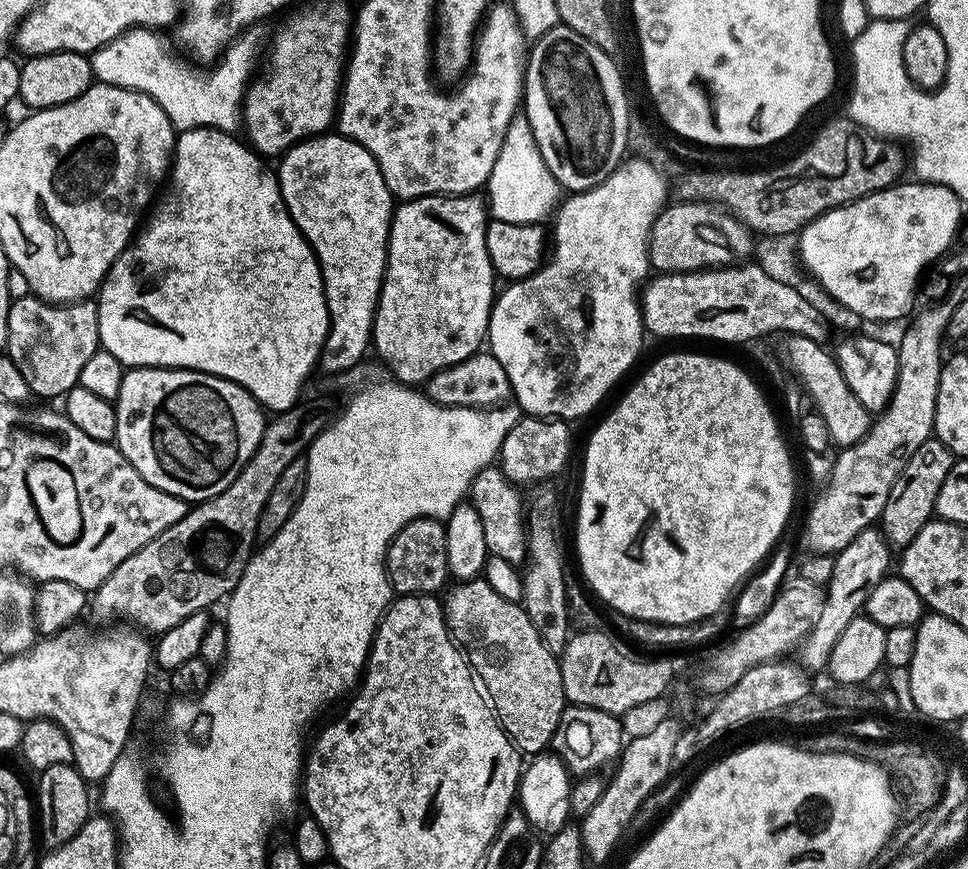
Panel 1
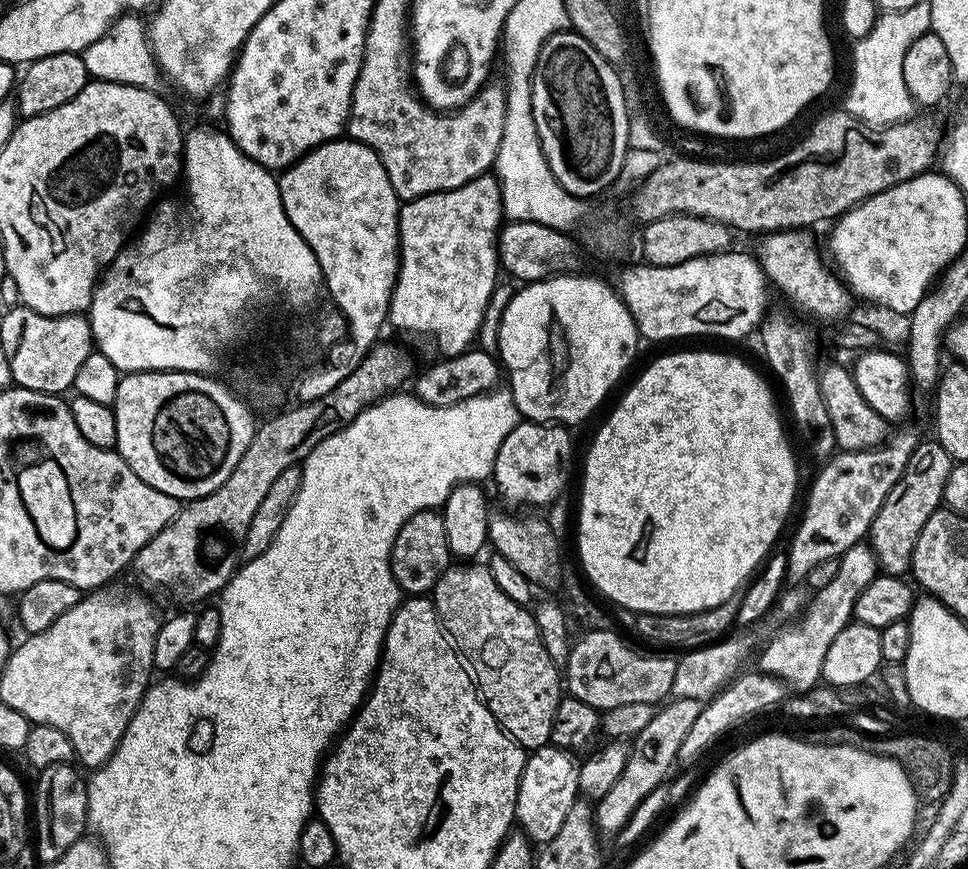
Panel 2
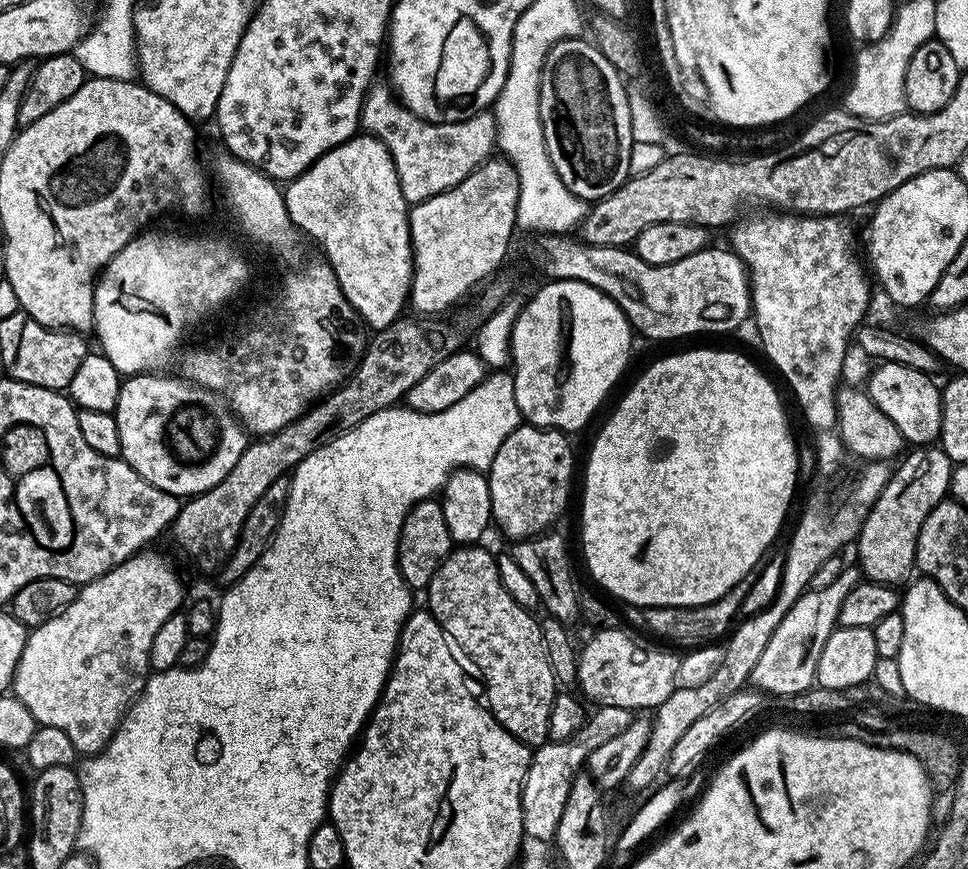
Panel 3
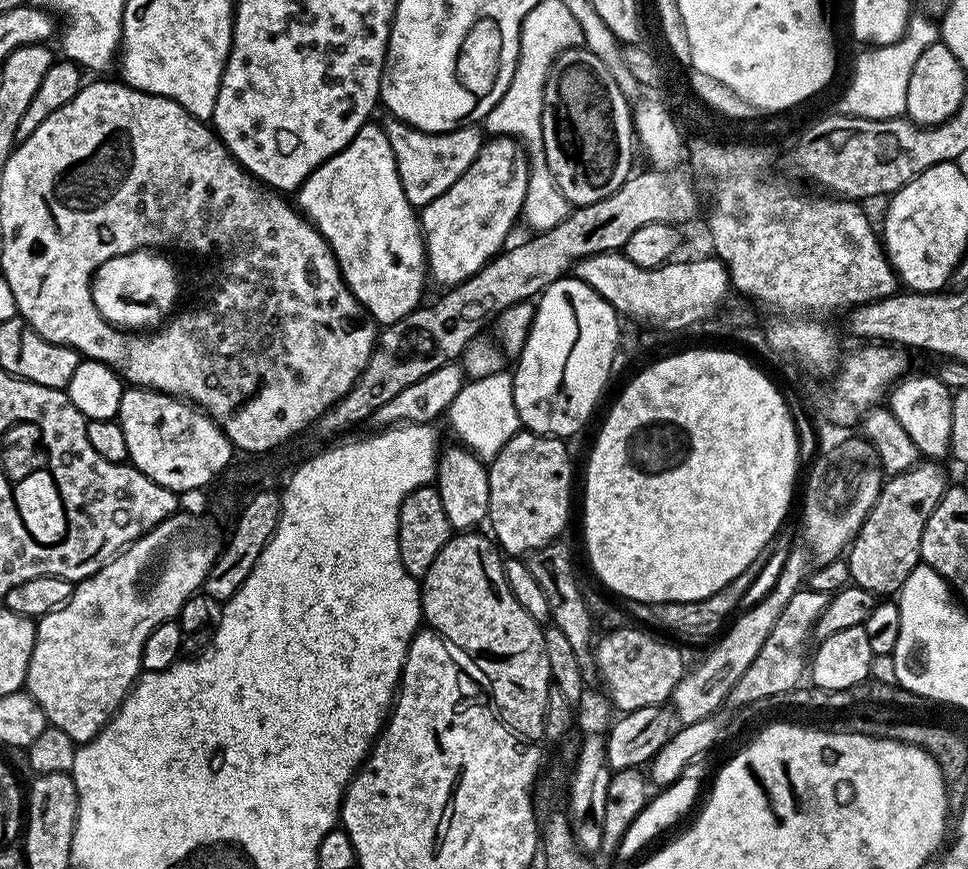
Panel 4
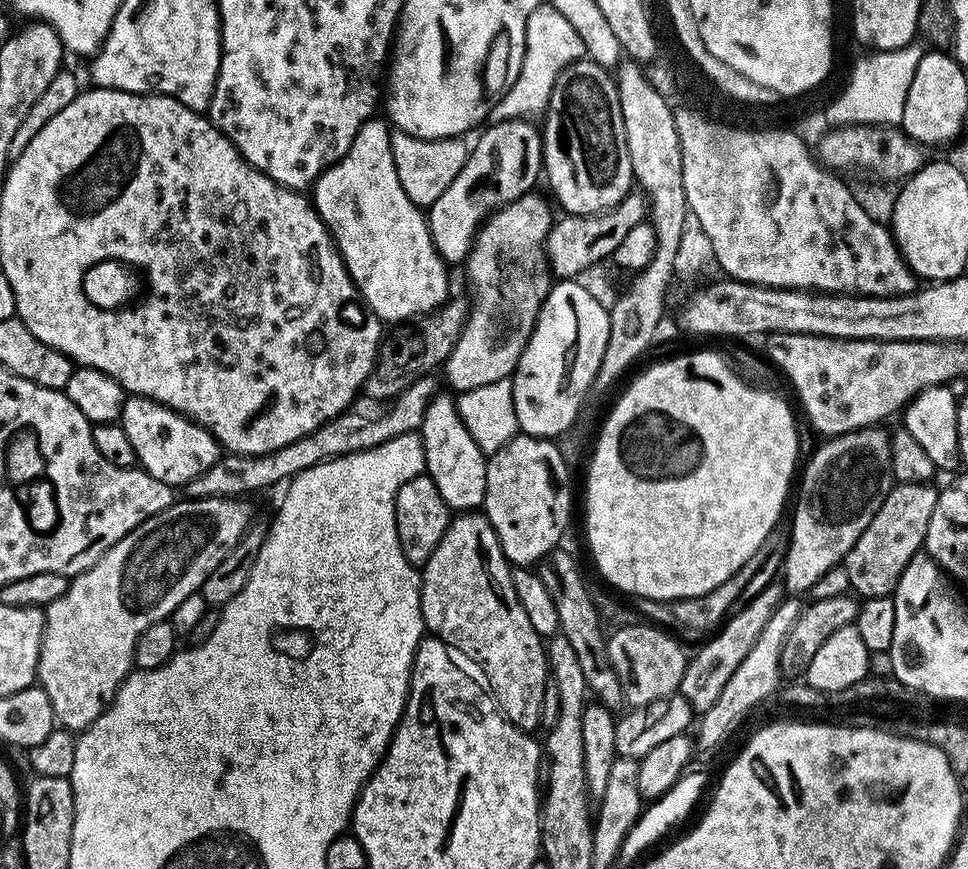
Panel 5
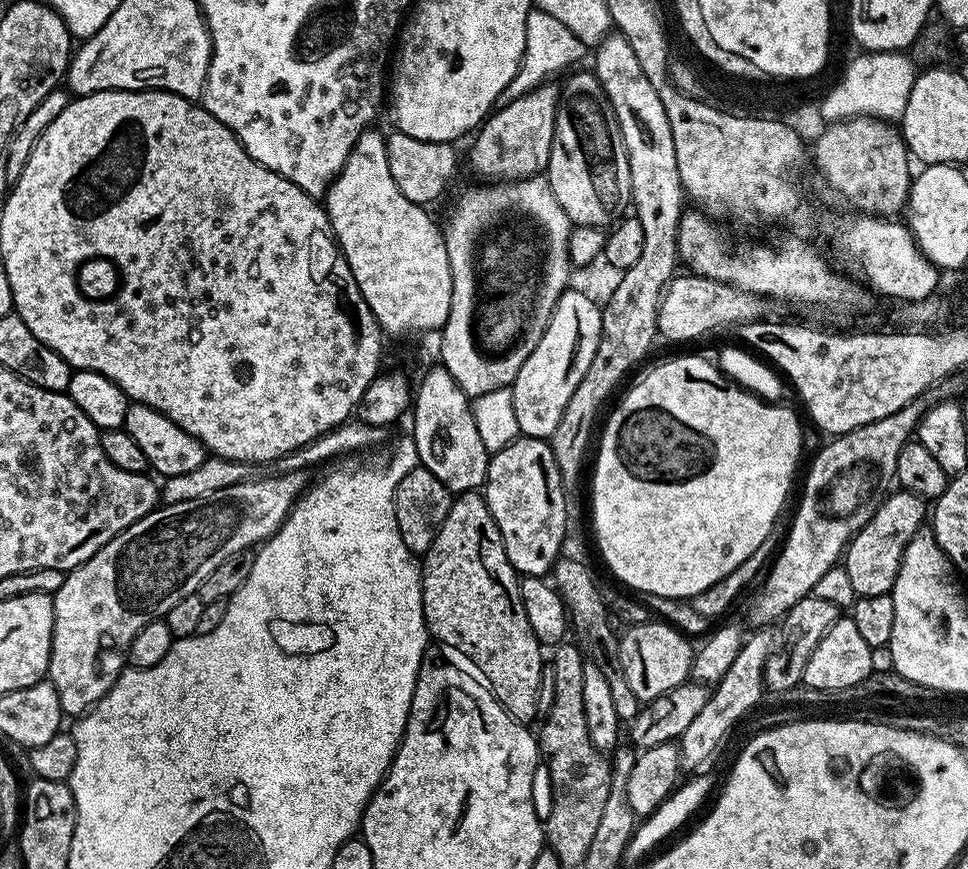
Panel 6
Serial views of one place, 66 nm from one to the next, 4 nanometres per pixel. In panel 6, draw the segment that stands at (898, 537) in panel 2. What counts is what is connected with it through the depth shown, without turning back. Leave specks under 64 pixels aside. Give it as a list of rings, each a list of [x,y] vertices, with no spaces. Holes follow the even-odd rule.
[[[903,490],[889,491],[878,510],[848,541],[842,563],[857,596],[891,593],[902,566],[902,554],[910,546],[910,538],[922,531],[926,524],[926,502],[918,494]]]

